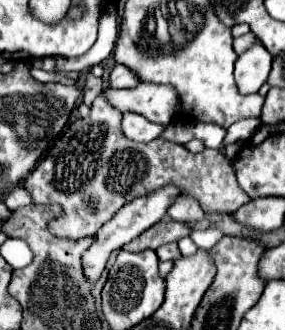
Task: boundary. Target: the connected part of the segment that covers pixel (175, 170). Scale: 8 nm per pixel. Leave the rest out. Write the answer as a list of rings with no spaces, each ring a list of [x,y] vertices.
[[[99,95],[91,105],[89,119],[77,119],[69,125],[65,135],[57,139],[49,155],[37,163],[37,169],[23,181],[23,187],[31,193],[33,203],[51,205],[57,203],[63,209],[63,217],[53,221],[49,225],[53,233],[59,233],[61,237],[69,239],[81,239],[95,235],[125,203],[133,201],[135,197],[141,197],[161,185],[177,183],[181,191],[191,193],[203,207],[203,211],[217,211],[217,213],[235,213],[241,205],[245,205],[251,197],[239,187],[233,167],[225,165],[227,157],[221,155],[215,149],[205,149],[201,153],[191,153],[183,145],[169,143],[163,139],[155,139],[155,145],[147,143],[135,143],[129,141],[121,131],[121,119],[123,113],[119,109],[113,109],[113,105],[107,101],[105,95]]]

